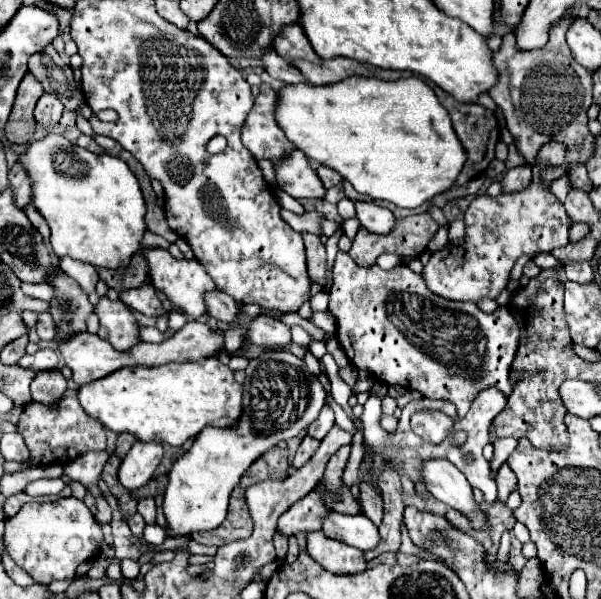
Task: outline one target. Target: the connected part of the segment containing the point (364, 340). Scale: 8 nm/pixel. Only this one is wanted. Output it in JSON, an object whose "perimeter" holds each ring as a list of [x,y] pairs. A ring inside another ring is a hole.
{"perimeter":[[[339,251],[337,257],[335,257],[335,265],[333,265],[333,287],[329,291],[329,311],[337,317],[337,341],[341,343],[345,355],[349,357],[351,365],[357,367],[357,369],[367,369],[371,371],[379,381],[387,383],[387,385],[401,385],[405,389],[413,389],[413,391],[419,391],[421,395],[429,397],[429,399],[445,399],[445,401],[451,401],[455,407],[457,407],[457,415],[463,417],[475,395],[479,395],[479,391],[485,391],[487,387],[499,387],[499,391],[503,391],[507,397],[511,395],[511,385],[509,385],[509,367],[511,367],[511,361],[517,353],[517,345],[519,345],[519,325],[515,321],[515,317],[507,311],[507,307],[499,307],[497,311],[493,313],[483,313],[475,303],[459,303],[459,301],[449,301],[449,299],[443,299],[435,293],[431,293],[427,287],[425,287],[425,281],[421,275],[413,273],[407,265],[397,265],[389,271],[383,271],[381,267],[373,265],[373,267],[359,267],[347,253]]]}

